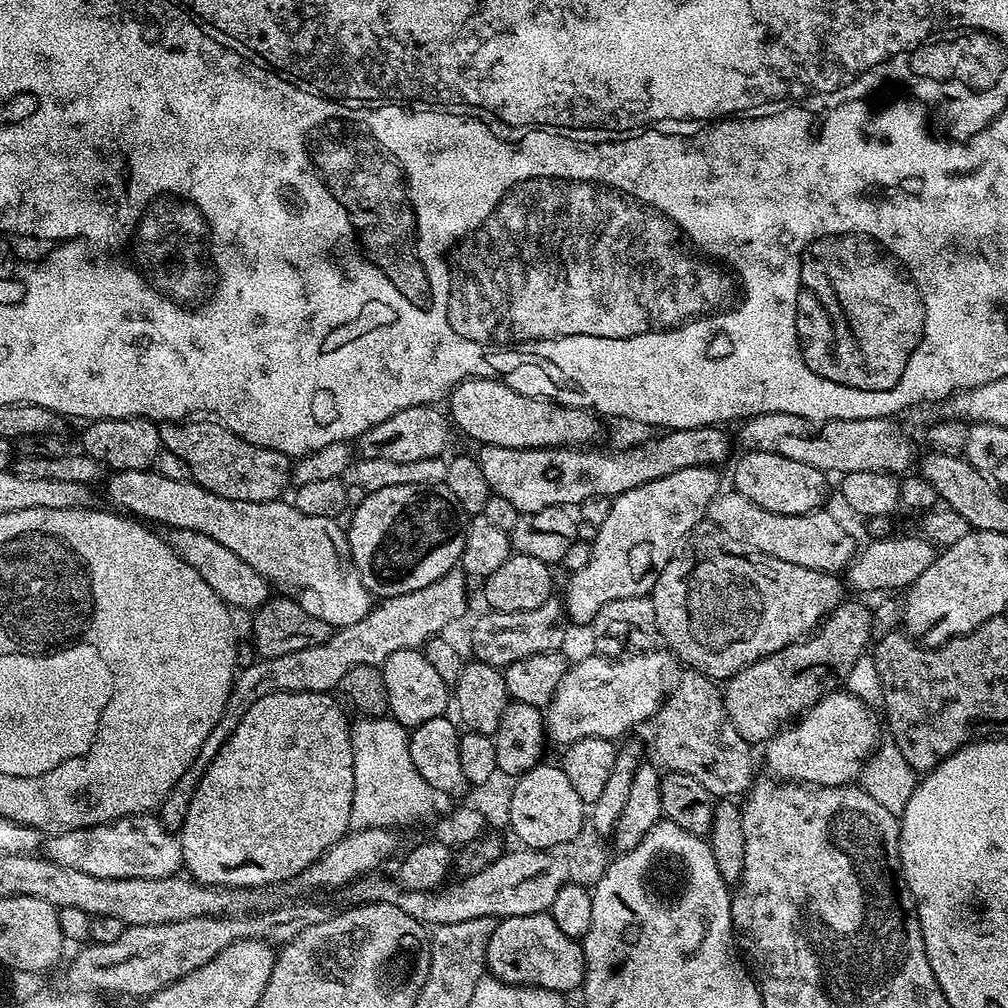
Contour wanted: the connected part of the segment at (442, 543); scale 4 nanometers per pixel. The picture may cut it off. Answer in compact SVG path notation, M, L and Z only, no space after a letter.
M444 484L386 486L386 490L367 493L362 506L352 508L350 514L352 521L346 524L348 554L373 597L405 596L414 590L422 590L422 586L438 582L438 578L459 565L464 549L465 521L462 519L460 503Z

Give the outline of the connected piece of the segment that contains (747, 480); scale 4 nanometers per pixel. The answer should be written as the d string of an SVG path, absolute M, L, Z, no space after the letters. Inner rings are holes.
M751 450L745 453L732 472L731 487L750 498L750 502L762 506L762 510L787 516L801 516L825 507L824 499L828 496L829 477L822 469L816 469L804 462L796 462L780 453Z

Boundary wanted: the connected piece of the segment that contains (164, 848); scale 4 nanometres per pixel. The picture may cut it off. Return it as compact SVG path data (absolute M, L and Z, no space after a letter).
M150 814L123 816L110 823L65 829L49 836L52 837L46 840L47 859L94 878L168 877L183 865L179 839Z

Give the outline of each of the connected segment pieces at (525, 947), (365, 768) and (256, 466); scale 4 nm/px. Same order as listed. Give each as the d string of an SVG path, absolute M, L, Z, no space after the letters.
M548 912L505 916L490 934L487 971L503 984L545 988L569 994L584 983L584 949L581 941L558 930L558 922Z
M385 714L357 719L351 725L351 730L354 754L354 802L350 810L351 827L356 830L361 828L396 830L399 829L399 824L412 824L415 820L422 819L432 808L434 793L410 758L409 729L400 725L397 720L393 720L391 715Z
M189 418L183 422L164 422L159 425L160 443L170 454L178 454L186 466L190 466L190 474L197 484L206 490L218 494L222 498L234 498L242 502L266 502L279 500L285 494L284 487L290 484L290 460L281 452L263 448L257 444L246 442L242 436L234 434L225 426L212 418Z

